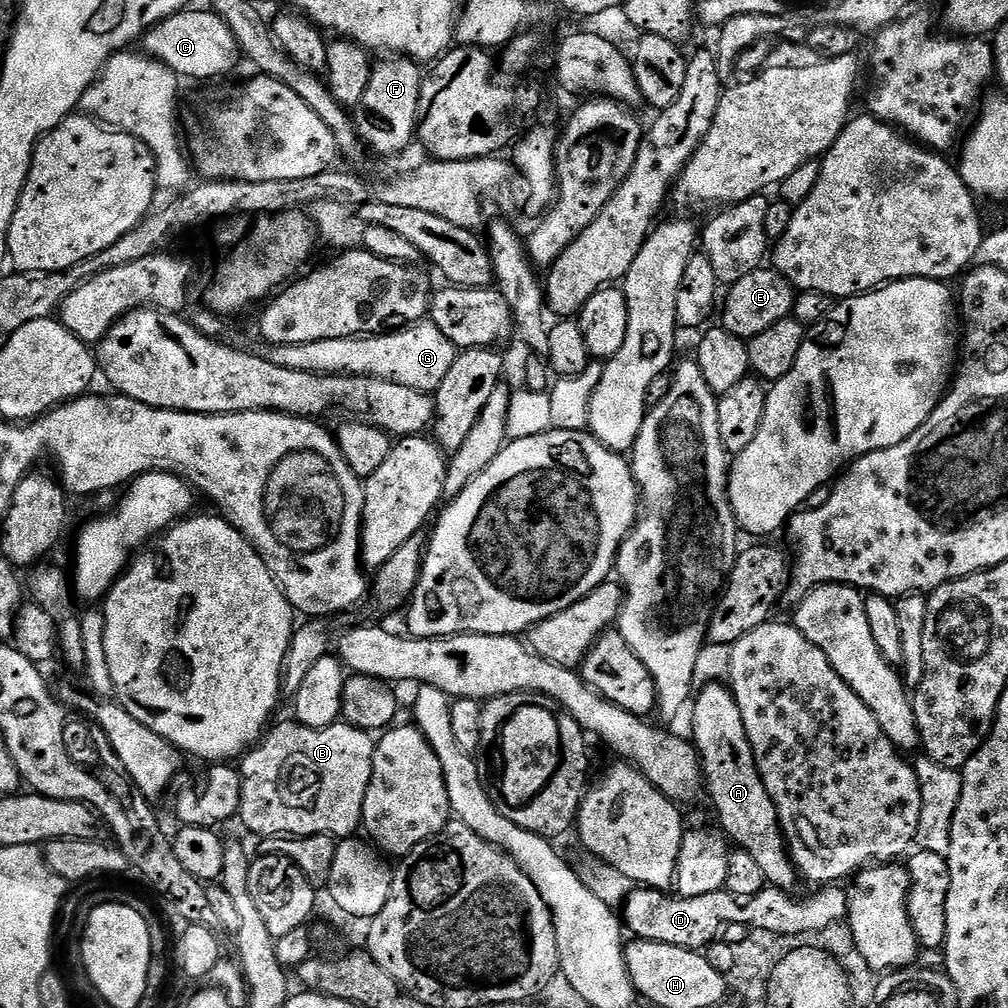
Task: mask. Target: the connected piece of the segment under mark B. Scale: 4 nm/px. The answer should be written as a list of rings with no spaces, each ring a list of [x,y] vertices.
[[[295,722],[278,724],[239,761],[242,794],[238,820],[256,838],[351,837],[352,831],[361,827],[366,786],[372,777],[376,753],[373,733],[345,722],[325,728],[307,728]]]

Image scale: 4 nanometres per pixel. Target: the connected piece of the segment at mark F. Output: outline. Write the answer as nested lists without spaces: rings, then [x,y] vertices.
[[[384,58],[384,60],[379,64],[379,62],[373,63],[372,73],[370,74],[370,86],[366,86],[366,94],[362,94],[362,102],[358,105],[360,117],[357,115],[355,117],[354,123],[356,125],[356,130],[360,134],[360,139],[364,141],[365,145],[369,149],[372,148],[377,152],[378,155],[382,156],[381,158],[389,158],[394,157],[404,149],[406,146],[410,146],[410,144],[414,141],[414,137],[416,136],[416,121],[418,119],[418,106],[420,105],[420,86],[422,83],[422,71],[420,72],[421,65],[417,63],[415,60],[409,60],[407,58]]]

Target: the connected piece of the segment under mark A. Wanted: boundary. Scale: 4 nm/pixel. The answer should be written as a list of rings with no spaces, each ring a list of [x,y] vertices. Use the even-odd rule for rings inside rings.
[[[724,682],[703,685],[695,693],[691,708],[690,740],[700,762],[703,791],[706,796],[708,792],[712,808],[720,819],[719,831],[735,847],[746,850],[746,854],[758,862],[758,870],[762,870],[765,881],[771,887],[792,890],[798,881],[796,866],[788,855],[778,812],[760,777],[754,750],[746,738],[742,710],[738,710],[731,687]]]

